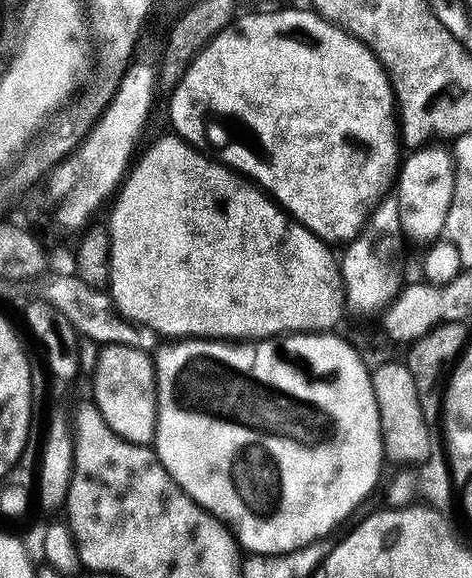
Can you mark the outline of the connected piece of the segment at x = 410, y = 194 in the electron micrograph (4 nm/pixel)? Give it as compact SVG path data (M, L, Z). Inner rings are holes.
M422 147L404 158L395 182L395 200L402 234L413 241L432 243L444 234L447 211L455 191L453 155L448 148Z

